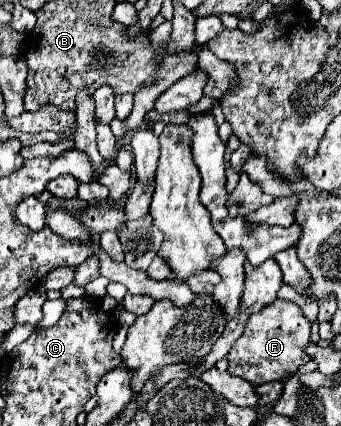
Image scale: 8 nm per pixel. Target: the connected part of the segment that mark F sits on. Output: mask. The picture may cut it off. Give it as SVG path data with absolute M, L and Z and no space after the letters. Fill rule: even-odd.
M275 300L271 306L267 306L267 310L249 316L245 332L235 340L227 354L227 372L245 378L253 386L283 380L285 376L297 372L299 366L309 362L309 356L303 354L303 346L309 342L309 330L311 324L295 302Z

